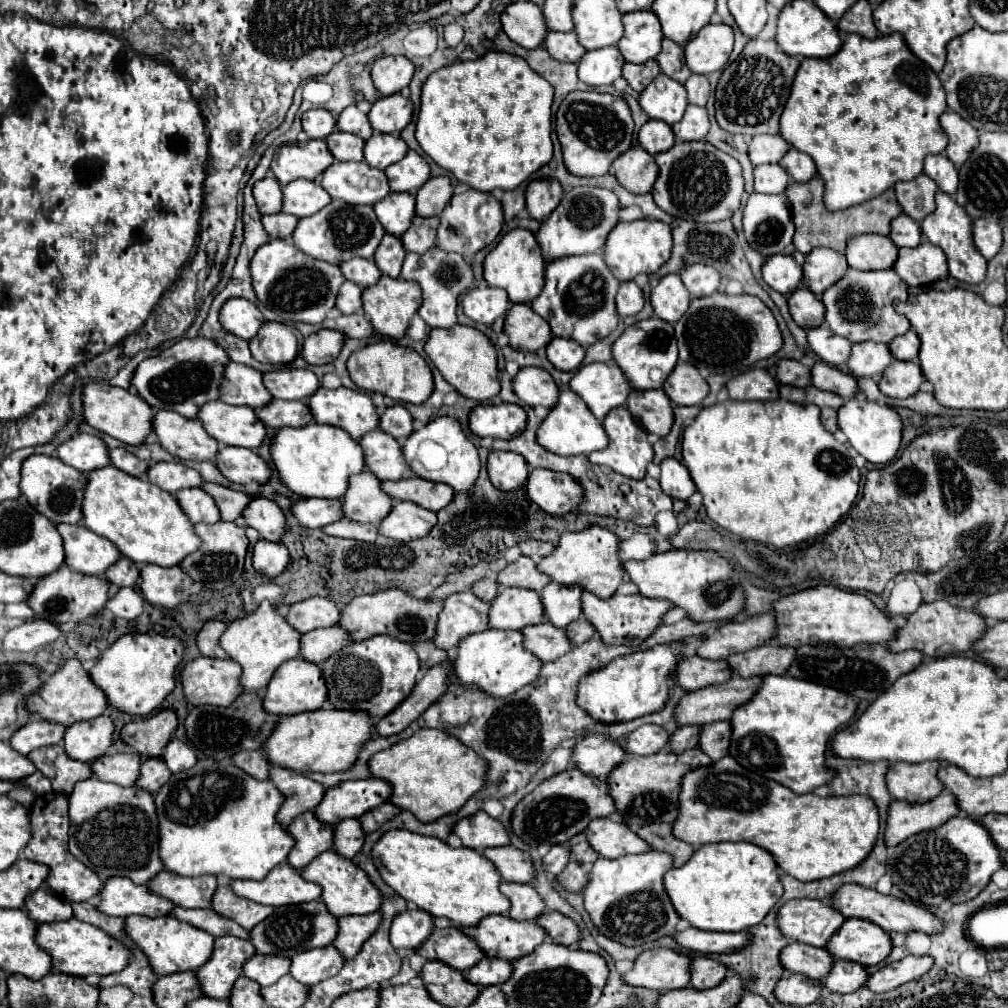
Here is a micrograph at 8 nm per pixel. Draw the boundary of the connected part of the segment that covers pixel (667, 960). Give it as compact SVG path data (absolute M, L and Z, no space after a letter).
M670 948L644 950L634 968L622 974L628 986L642 986L658 992L686 988L690 984L690 958Z

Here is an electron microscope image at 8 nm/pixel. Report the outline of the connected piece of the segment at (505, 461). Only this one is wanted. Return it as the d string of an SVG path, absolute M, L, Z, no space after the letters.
M490 452L488 456L488 476L494 486L502 492L524 486L528 478L528 462L514 452Z

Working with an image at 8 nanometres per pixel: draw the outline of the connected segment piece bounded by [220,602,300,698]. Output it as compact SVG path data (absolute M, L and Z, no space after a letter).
M262 602L256 612L240 620L232 620L228 624L226 632L220 638L220 646L224 648L230 660L242 666L242 676L240 676L242 688L246 692L255 692L262 698L276 668L282 662L292 660L294 656L300 654L300 632L296 632L286 622L286 618L276 614L274 606L270 606L268 602Z

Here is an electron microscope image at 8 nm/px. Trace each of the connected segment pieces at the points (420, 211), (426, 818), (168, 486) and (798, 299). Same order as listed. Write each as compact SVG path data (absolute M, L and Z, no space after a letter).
M448 176L430 178L418 192L416 192L416 214L418 216L440 216L446 204L450 202L454 188Z
M422 728L388 750L374 754L368 760L368 768L374 778L390 782L392 796L388 800L402 810L410 810L420 822L434 822L444 814L456 812L482 788L486 776L486 762L474 750L462 746L442 730L430 728Z
M156 462L156 464L152 464L148 468L148 480L166 492L172 492L172 494L176 494L182 488L194 488L194 486L204 484L202 476L194 468L188 468L180 462Z
M806 288L794 290L792 296L788 298L788 306L790 306L790 314L792 314L794 322L798 322L798 326L810 330L810 328L818 328L824 324L826 308L822 306L822 300L816 298L810 290L806 290Z

